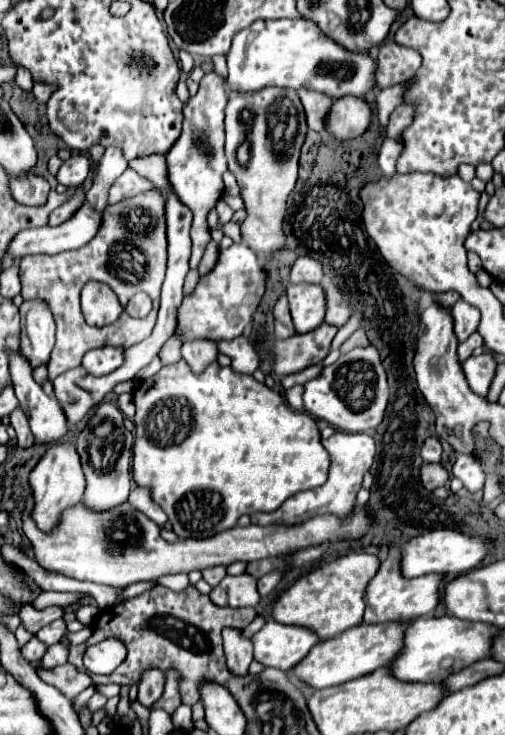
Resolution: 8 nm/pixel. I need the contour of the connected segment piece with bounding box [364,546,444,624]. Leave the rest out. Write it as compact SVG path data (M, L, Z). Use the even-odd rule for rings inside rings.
M390 546L388 558L382 562L378 574L368 584L366 598L364 598L366 600L364 622L382 624L390 620L416 620L422 616L430 616L440 602L442 584L444 584L442 574L424 574L418 578L404 578L400 574L400 548Z

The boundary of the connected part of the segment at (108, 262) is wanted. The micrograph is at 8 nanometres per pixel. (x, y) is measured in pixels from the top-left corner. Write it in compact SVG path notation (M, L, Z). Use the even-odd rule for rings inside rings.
M148 190L136 198L124 200L114 206L106 206L104 222L96 238L92 238L88 246L60 254L26 256L20 262L20 282L22 282L20 294L24 300L48 302L52 316L56 320L56 346L52 350L52 358L48 364L50 380L54 380L58 374L64 374L80 366L82 356L92 348L100 346L130 348L132 344L138 344L144 338L148 338L156 324L164 270L166 270L164 196L158 194L156 190ZM132 210L134 210L134 228L128 224ZM90 280L106 282L116 292L122 306L126 306L126 300L134 296L134 290L142 290L152 298L154 308L142 320L130 318L128 314L122 312L122 316L114 324L108 324L104 328L88 326L80 312L80 290Z

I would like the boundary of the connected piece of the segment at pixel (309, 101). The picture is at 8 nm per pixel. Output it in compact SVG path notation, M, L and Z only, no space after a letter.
M300 90L298 96L306 110L308 128L318 134L324 134L324 120L328 118L328 110L332 108L334 100L330 96L324 96L324 94L318 94L312 90Z

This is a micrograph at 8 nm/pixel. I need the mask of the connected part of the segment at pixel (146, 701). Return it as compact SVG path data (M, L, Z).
M160 670L144 672L142 682L138 686L138 702L146 708L152 708L154 702L160 700L162 692L164 692L164 674Z

